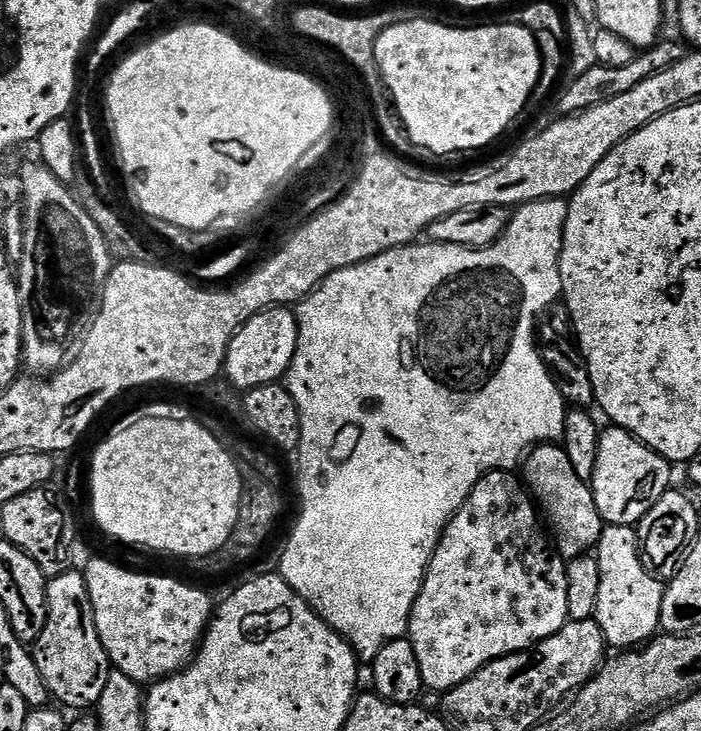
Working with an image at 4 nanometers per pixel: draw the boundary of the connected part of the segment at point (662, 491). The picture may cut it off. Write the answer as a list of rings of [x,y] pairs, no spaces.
[[[608,426],[600,433],[598,442],[598,466],[594,466],[594,474],[590,481],[594,502],[598,506],[598,514],[604,519],[605,525],[617,524],[618,526],[633,527],[640,523],[657,502],[670,491],[668,484],[672,480],[673,465],[658,455],[652,448],[648,448],[636,436],[632,436],[625,428]]]

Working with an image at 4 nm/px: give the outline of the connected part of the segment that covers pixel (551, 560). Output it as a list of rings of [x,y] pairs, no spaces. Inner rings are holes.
[[[508,470],[499,472],[487,472],[474,486],[474,490],[466,498],[466,502],[454,514],[454,518],[444,528],[442,538],[432,555],[432,561],[428,564],[428,573],[424,576],[424,584],[420,588],[418,598],[412,607],[410,622],[408,623],[407,639],[412,641],[414,654],[418,654],[418,670],[422,670],[422,682],[425,689],[433,688],[437,694],[450,691],[454,686],[466,682],[470,678],[489,664],[491,660],[497,660],[503,656],[509,656],[515,652],[524,652],[527,648],[533,648],[538,642],[558,634],[562,626],[568,623],[568,611],[566,610],[566,570],[567,563],[563,556],[556,551],[542,527],[541,517],[538,509],[519,475]]]

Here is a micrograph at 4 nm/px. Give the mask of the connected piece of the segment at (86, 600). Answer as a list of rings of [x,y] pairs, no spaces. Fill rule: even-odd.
[[[69,570],[61,576],[53,576],[47,581],[47,586],[48,617],[36,644],[38,648],[43,648],[41,668],[51,699],[61,700],[56,702],[65,709],[95,709],[102,698],[102,690],[106,690],[110,665],[106,650],[98,638],[90,590],[84,581],[83,571]]]

